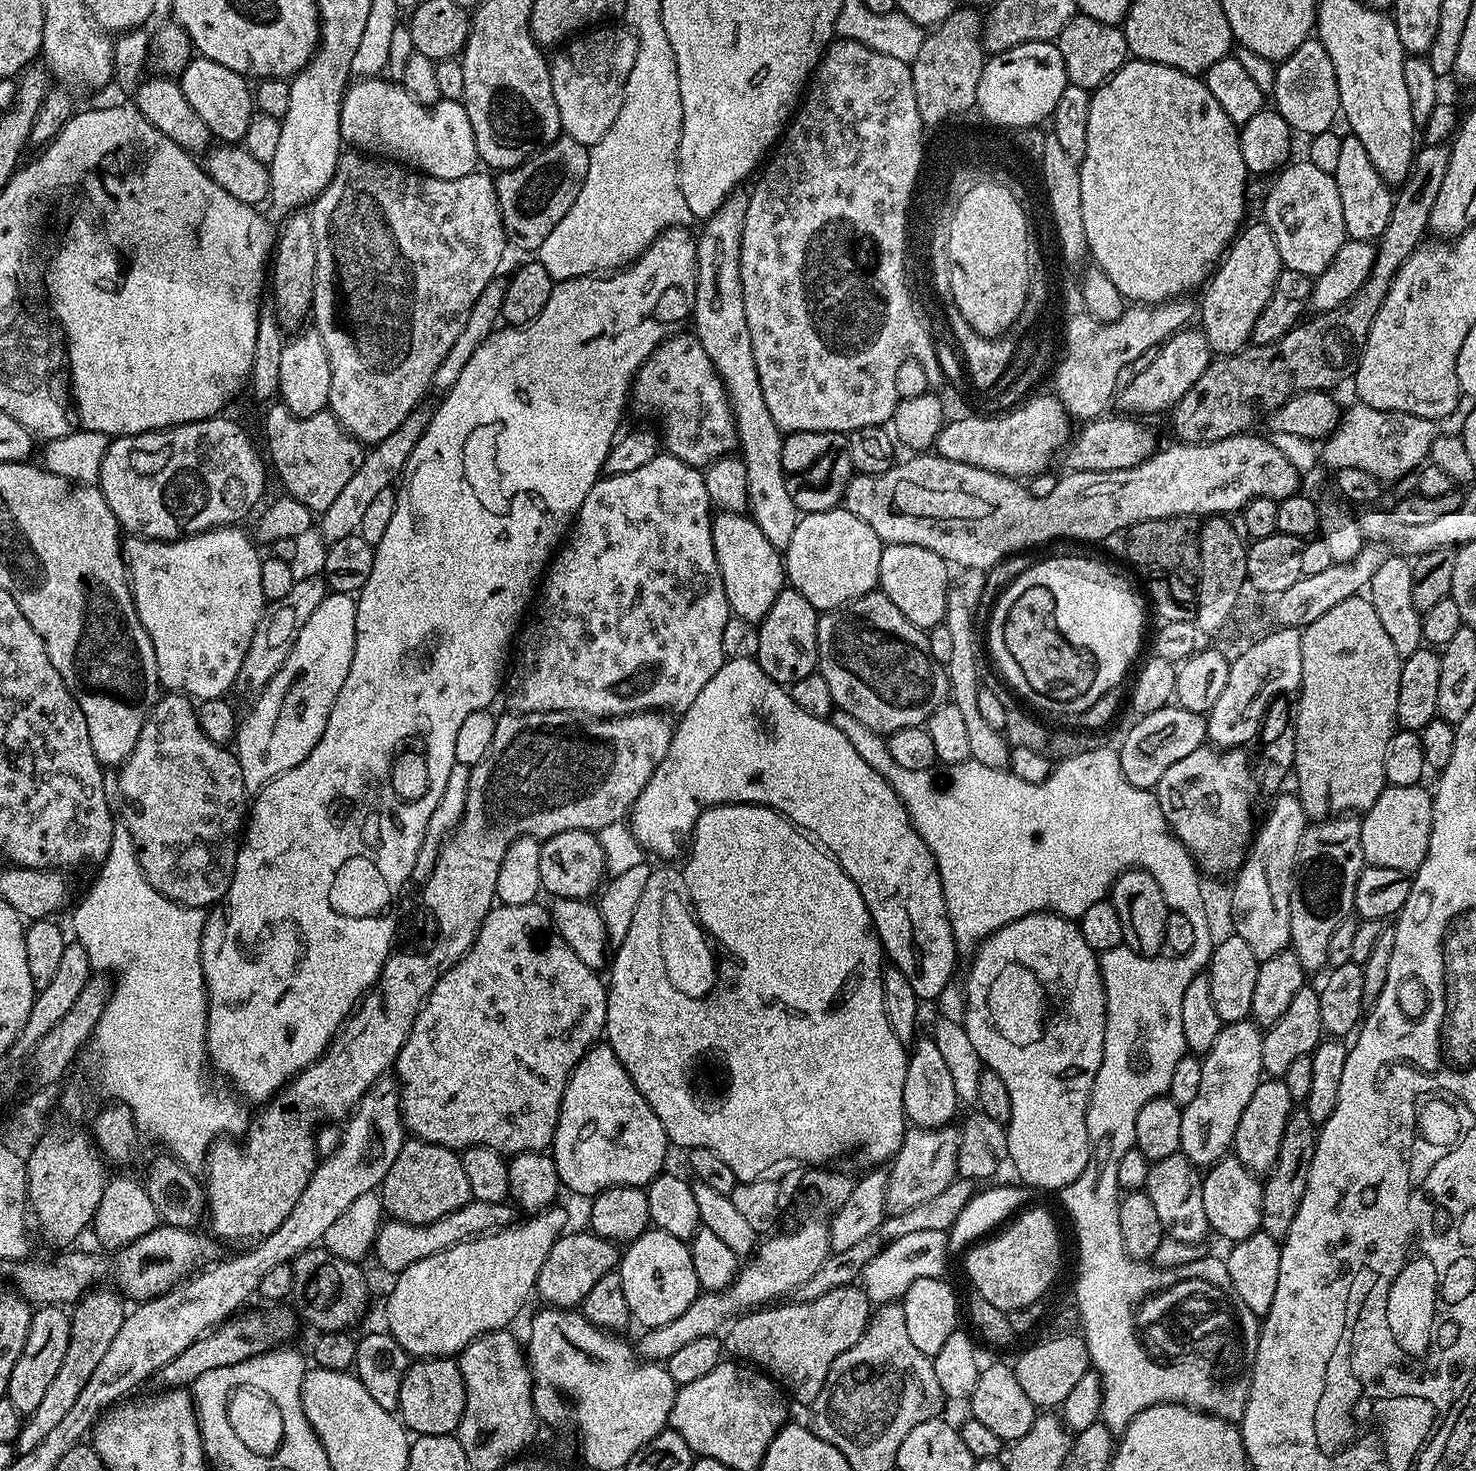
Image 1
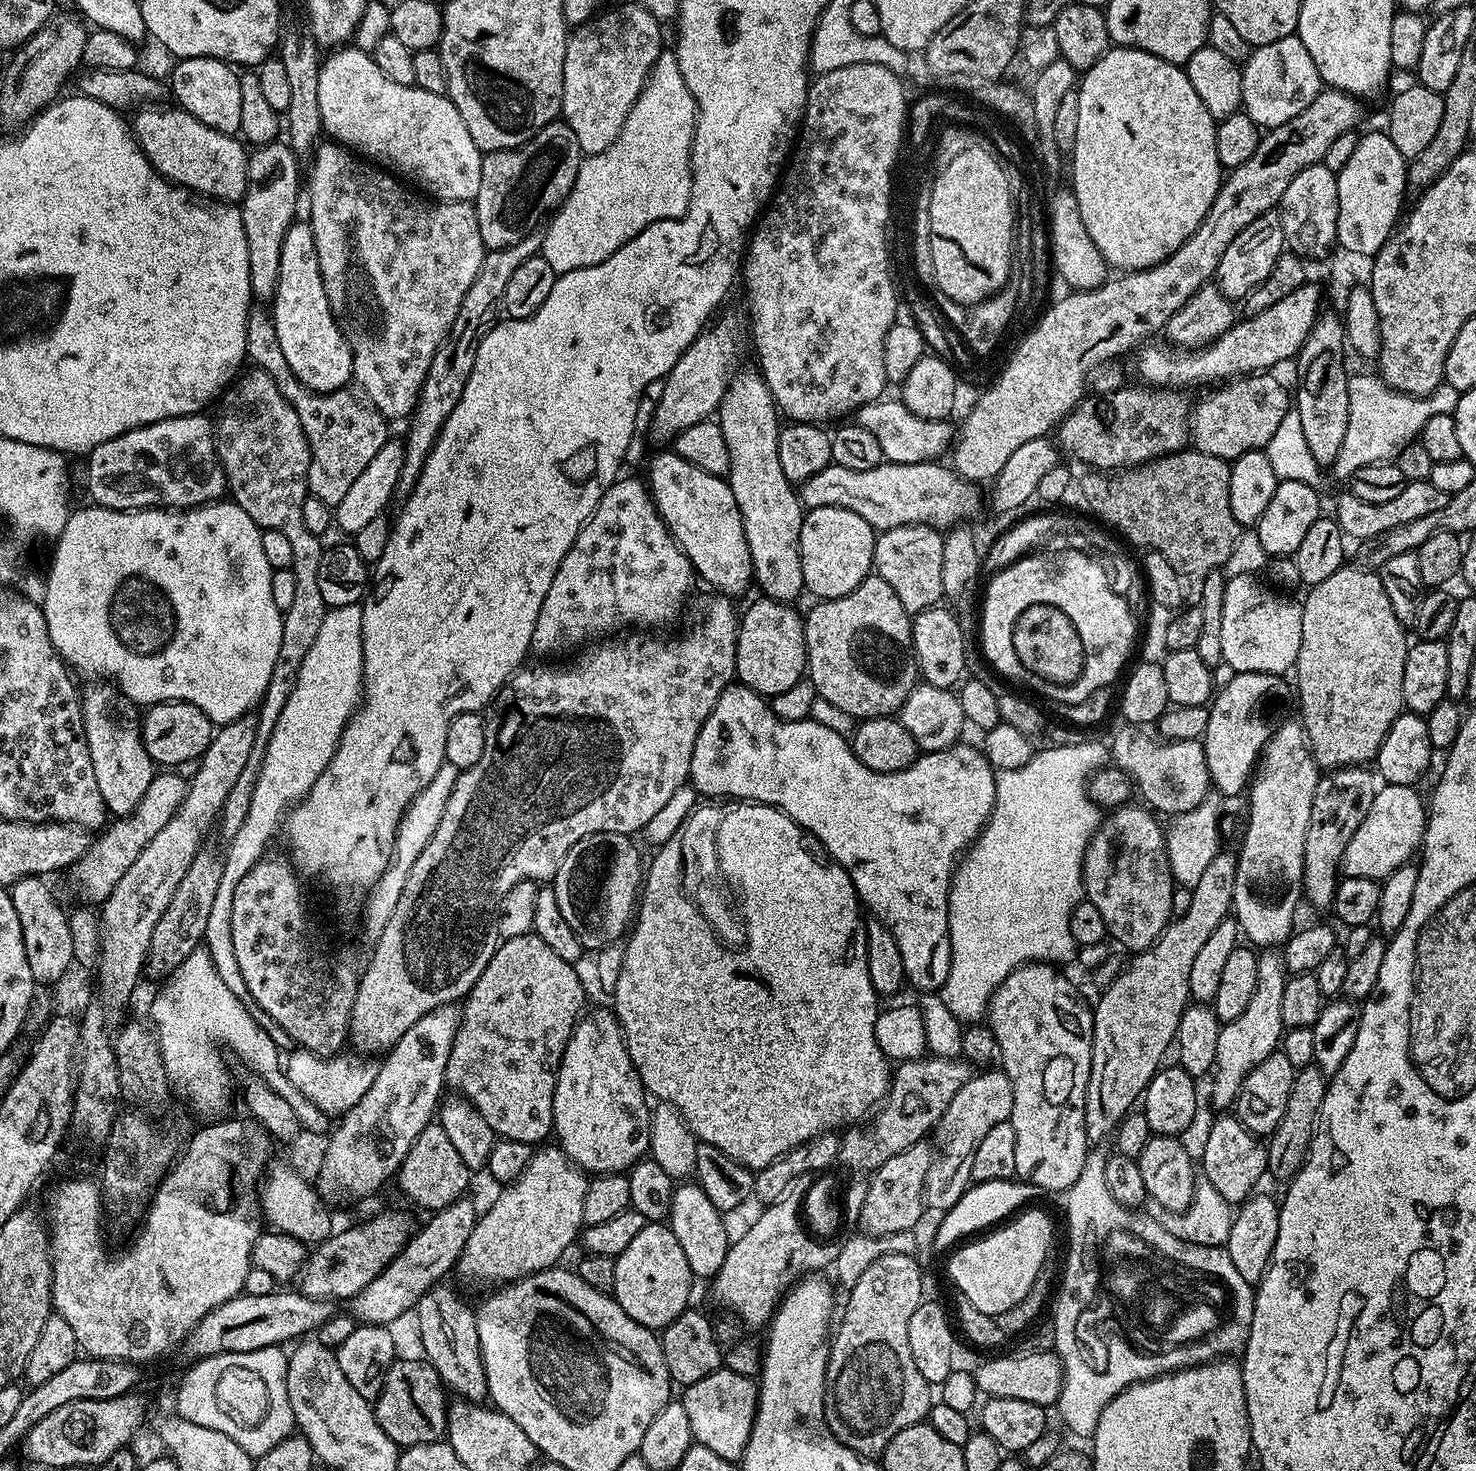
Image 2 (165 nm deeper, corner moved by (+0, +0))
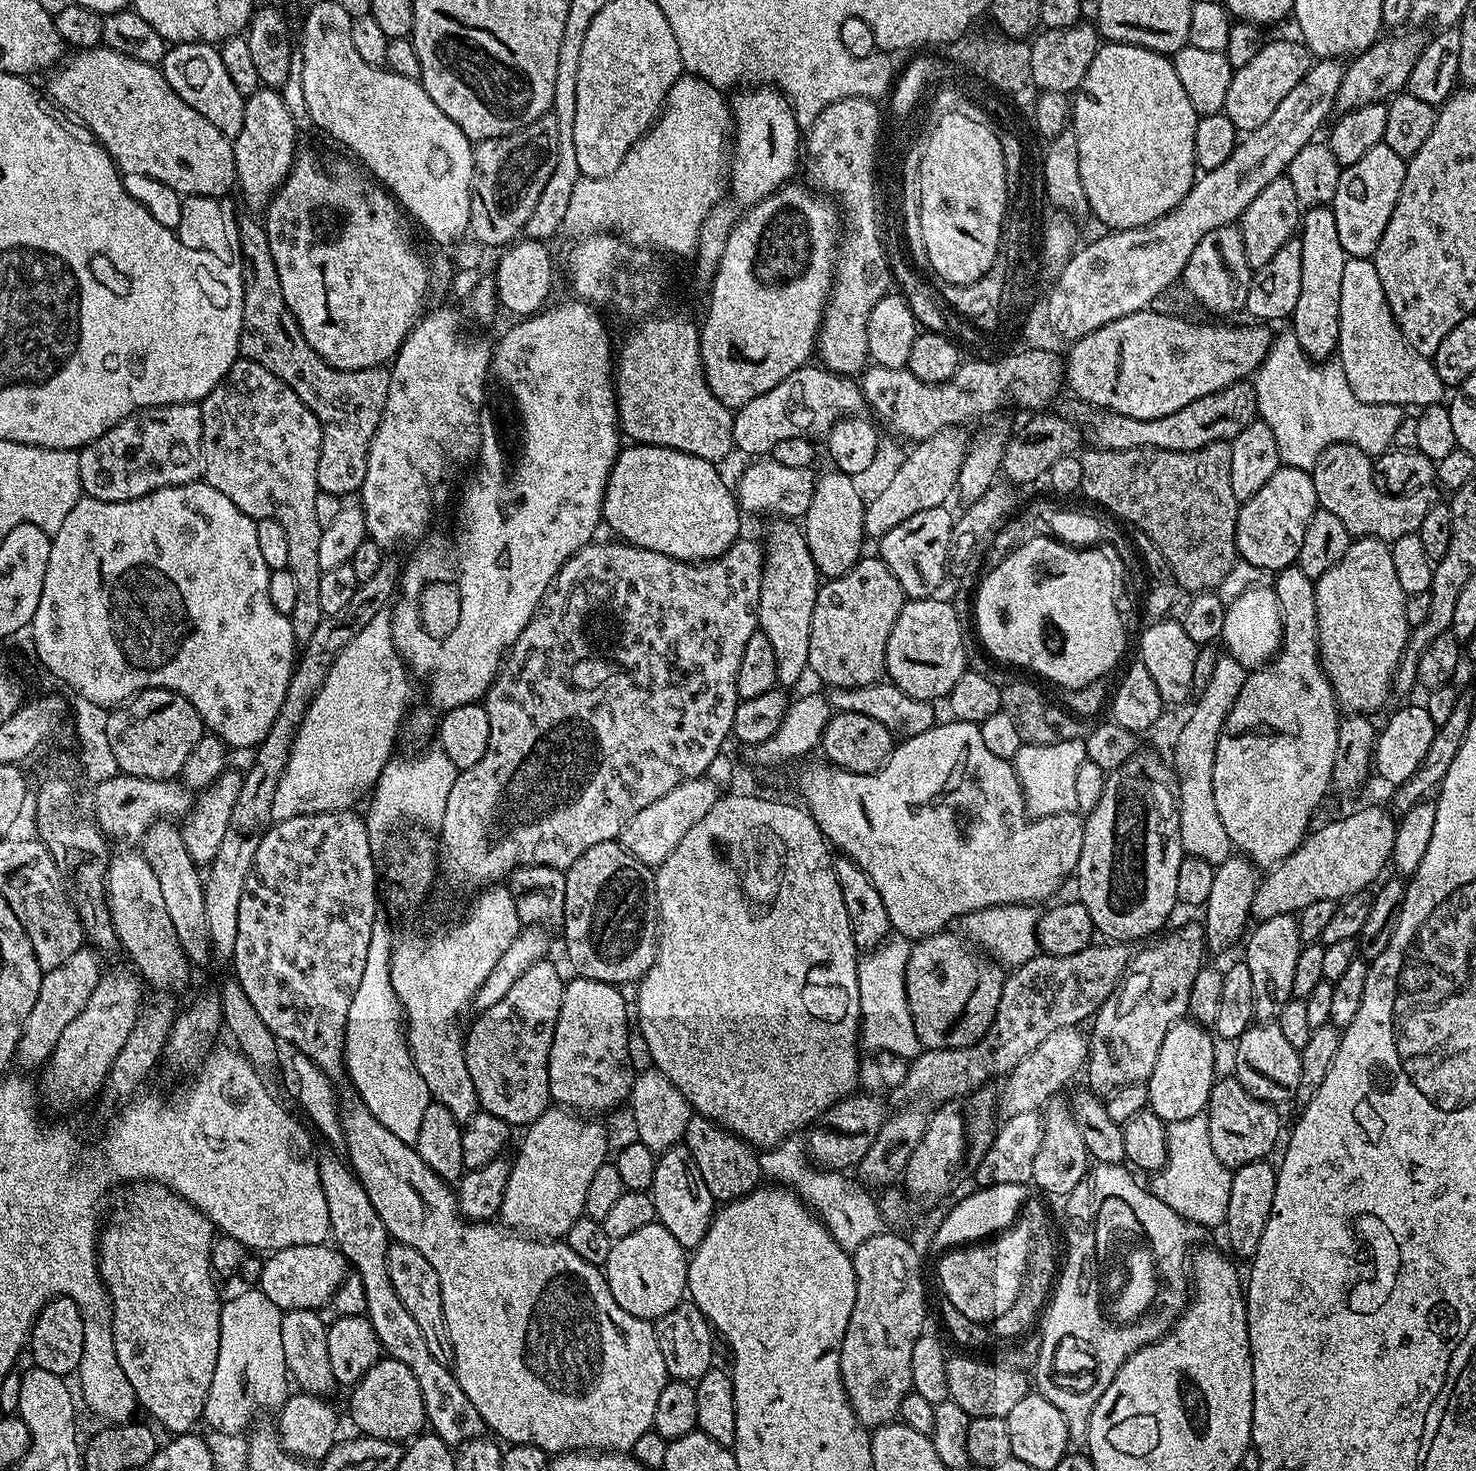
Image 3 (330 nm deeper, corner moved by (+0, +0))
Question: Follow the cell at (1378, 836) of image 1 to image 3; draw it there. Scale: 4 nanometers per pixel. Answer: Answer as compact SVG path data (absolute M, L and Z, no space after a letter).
M1360 808L1345 820L1332 820L1317 832L1316 829L1309 831L1302 843L1275 865L1265 875L1269 875L1265 880L1263 877L1257 883L1252 920L1259 922L1275 916L1298 914L1310 906L1310 902L1340 902L1368 890L1364 888L1371 889L1381 879L1380 871L1389 867L1394 850L1398 820L1385 808Z

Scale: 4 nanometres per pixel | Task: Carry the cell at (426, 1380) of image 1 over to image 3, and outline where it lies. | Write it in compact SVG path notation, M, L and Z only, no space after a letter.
M391 1358L377 1360L358 1383L351 1385L350 1392L348 1412L357 1433L370 1438L408 1442L425 1431L426 1406L422 1406L422 1390L418 1390L413 1372L402 1366L402 1362Z

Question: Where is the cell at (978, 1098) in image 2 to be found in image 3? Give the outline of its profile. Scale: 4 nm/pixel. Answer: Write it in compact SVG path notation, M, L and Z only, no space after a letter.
M1079 1027L1058 1030L1050 1034L1046 1042L1039 1044L1038 1050L1030 1050L1030 1054L1018 1062L1016 1069L1006 1077L1004 1092L1002 1088L998 1096L998 1112L1001 1117L1040 1112L1059 1093L1056 1091L1063 1084L1068 1084L1076 1075L1081 1075L1088 1063L1089 1037L1085 1033L1083 1036L1080 1031Z

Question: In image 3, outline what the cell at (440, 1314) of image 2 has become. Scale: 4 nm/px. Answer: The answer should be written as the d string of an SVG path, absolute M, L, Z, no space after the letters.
M395 1242L388 1246L388 1269L390 1270L390 1286L394 1286L394 1294L402 1300L402 1306L414 1314L414 1322L422 1326L422 1334L426 1338L426 1346L430 1346L430 1354L438 1358L438 1362L451 1365L452 1343L446 1330L446 1318L442 1310L442 1286L438 1282L438 1274L434 1274L434 1266L405 1244Z

